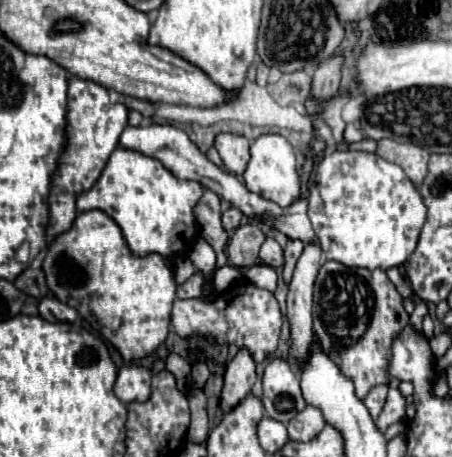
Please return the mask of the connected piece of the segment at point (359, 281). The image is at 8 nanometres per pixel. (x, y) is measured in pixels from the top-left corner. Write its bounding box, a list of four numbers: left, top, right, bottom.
[314,260,408,400]

